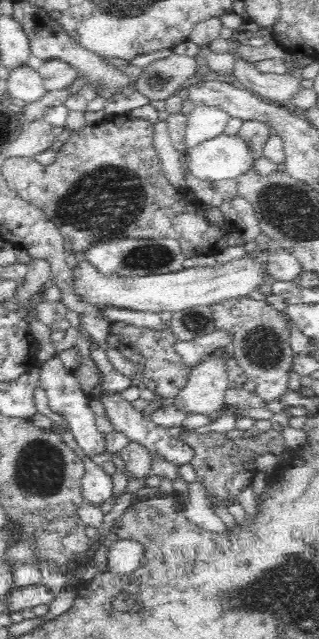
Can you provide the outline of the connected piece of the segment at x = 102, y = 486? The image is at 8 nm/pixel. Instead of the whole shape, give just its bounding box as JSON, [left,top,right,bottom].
[81,458,114,506]

